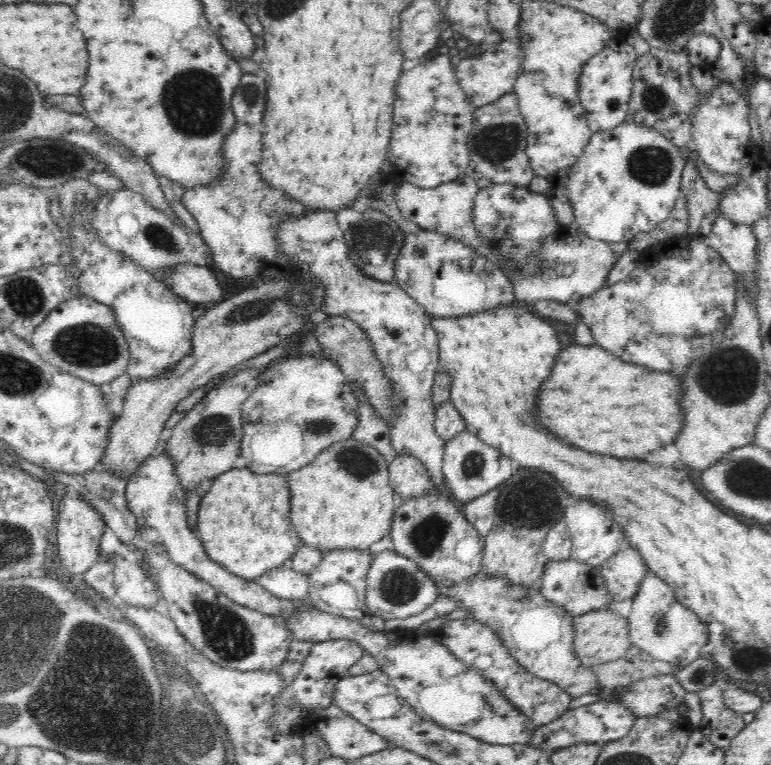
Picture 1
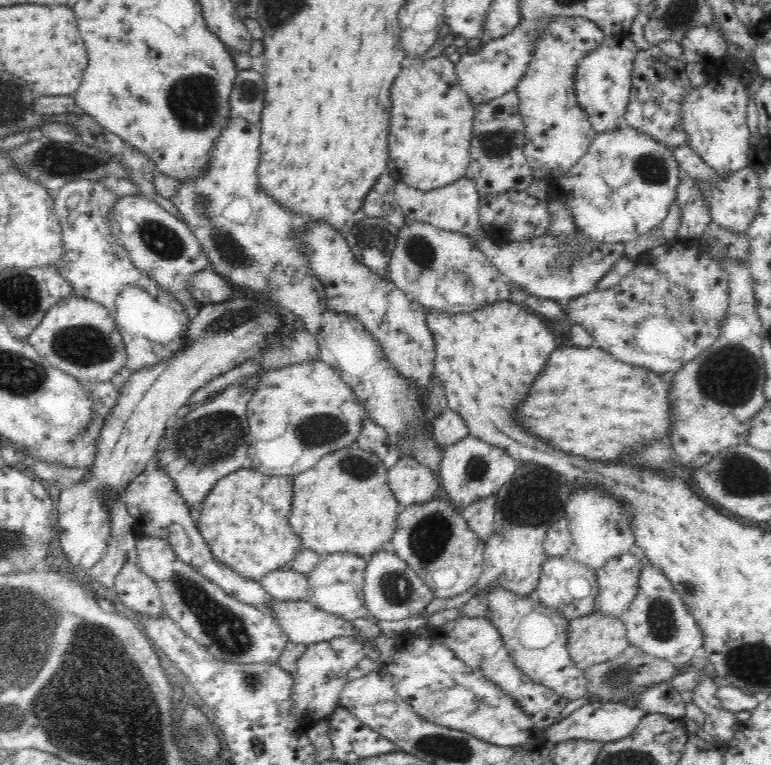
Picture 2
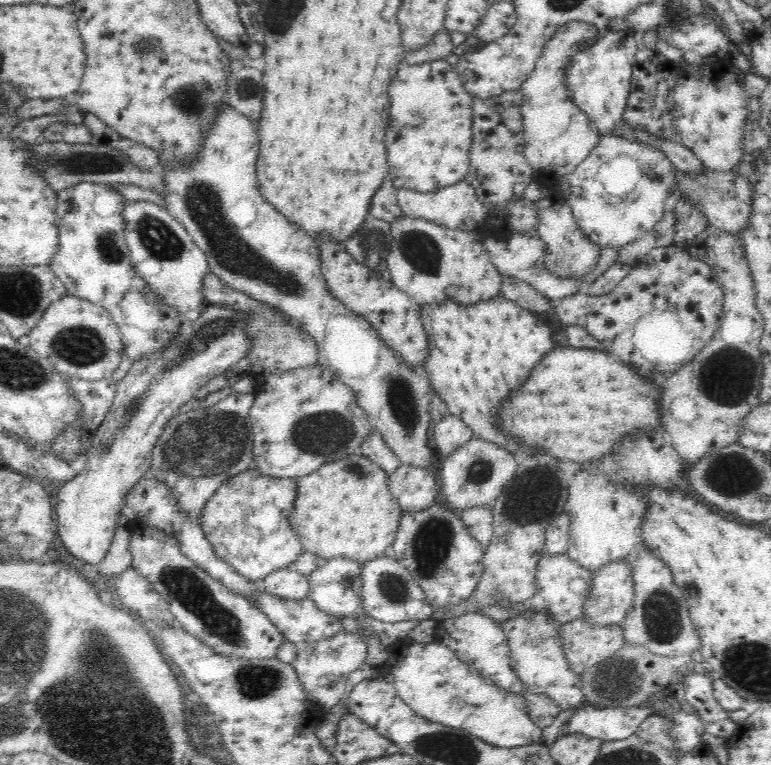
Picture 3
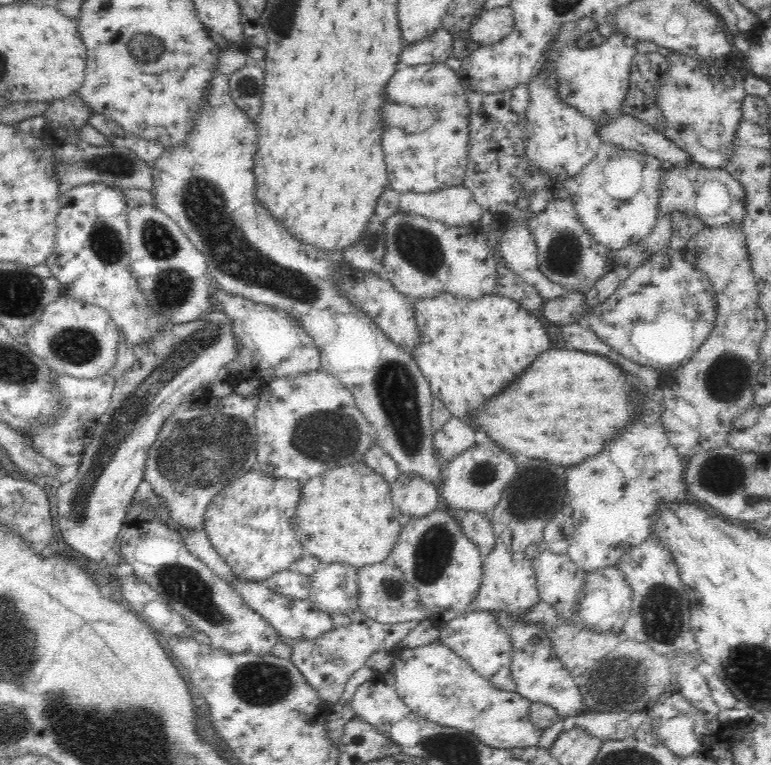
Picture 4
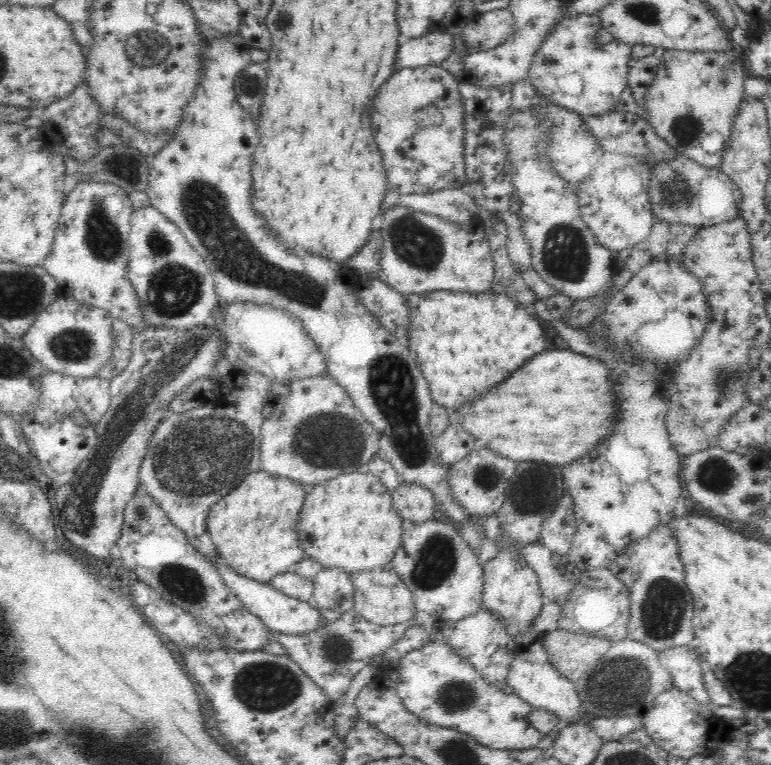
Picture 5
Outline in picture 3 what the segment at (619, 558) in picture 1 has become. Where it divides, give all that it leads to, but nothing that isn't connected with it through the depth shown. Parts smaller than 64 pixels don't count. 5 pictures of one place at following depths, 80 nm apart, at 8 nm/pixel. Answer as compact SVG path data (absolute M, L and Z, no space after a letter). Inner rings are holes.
M624 558L602 566L593 572L581 617L596 626L621 625L628 612L633 608L634 591L631 566Z

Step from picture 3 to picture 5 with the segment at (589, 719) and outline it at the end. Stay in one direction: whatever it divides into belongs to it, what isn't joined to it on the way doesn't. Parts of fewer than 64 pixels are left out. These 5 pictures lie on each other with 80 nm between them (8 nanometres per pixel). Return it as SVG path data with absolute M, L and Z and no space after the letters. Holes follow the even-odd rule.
M642 713L628 716L608 716L608 718L598 716L598 718L590 719L590 725L605 742L619 741L624 736L640 729L642 719Z

